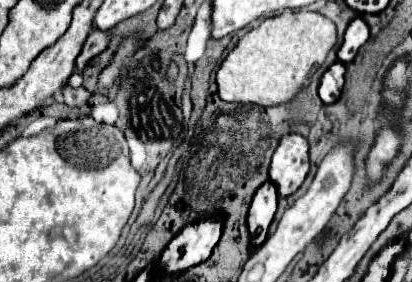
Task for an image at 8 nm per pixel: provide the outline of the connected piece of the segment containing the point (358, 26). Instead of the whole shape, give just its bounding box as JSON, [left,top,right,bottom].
[338,18,370,64]

